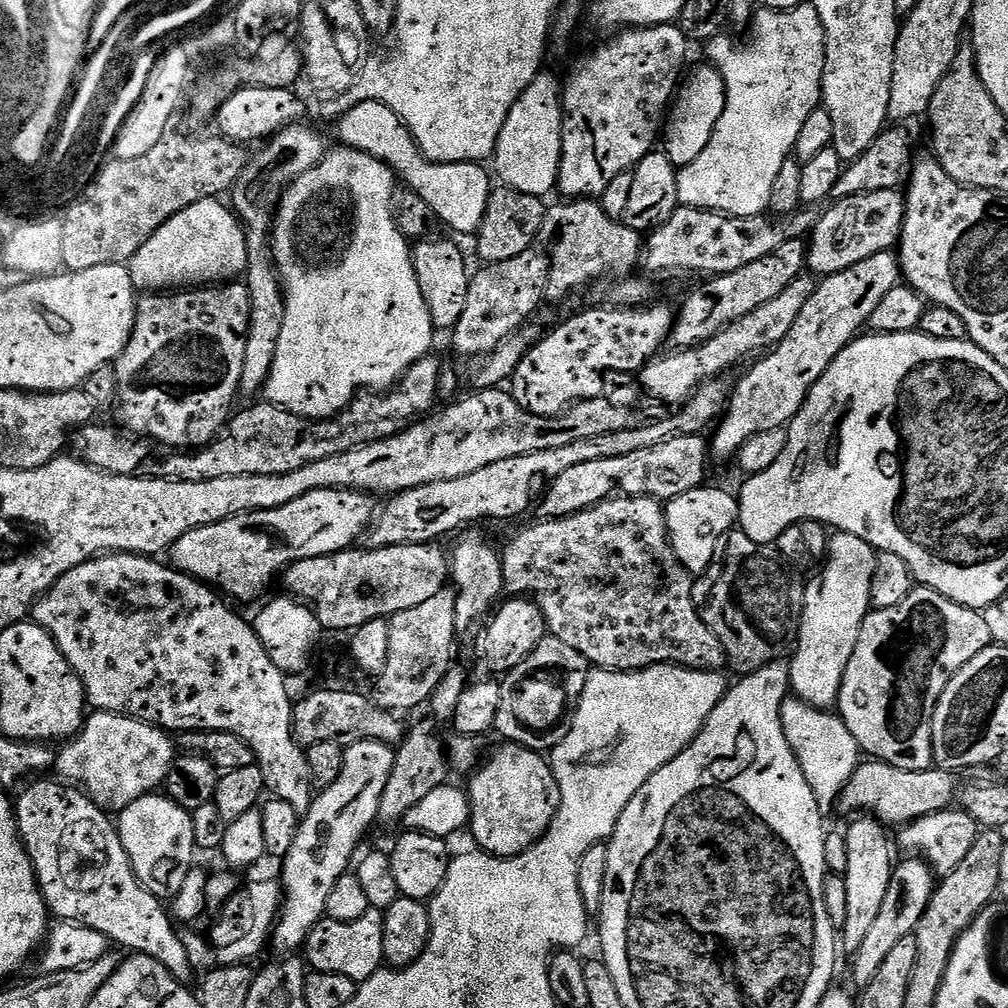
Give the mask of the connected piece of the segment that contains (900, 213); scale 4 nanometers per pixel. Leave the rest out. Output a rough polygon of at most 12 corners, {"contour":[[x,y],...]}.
{"contour":[[904,192],[835,201],[810,234],[809,273],[893,251]]}

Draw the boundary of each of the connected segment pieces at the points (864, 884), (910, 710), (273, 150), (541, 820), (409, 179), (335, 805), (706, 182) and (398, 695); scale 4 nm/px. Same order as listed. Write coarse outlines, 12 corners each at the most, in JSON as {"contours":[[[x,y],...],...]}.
{"contours":[[[871,814],[846,828],[842,944],[854,954],[888,903],[889,829]],[[932,588],[869,611],[838,715],[865,757],[933,767],[946,686],[991,644]],[[308,122],[249,155],[230,193],[248,233],[252,309],[239,390],[259,397],[286,318],[272,260],[276,206],[322,162]],[[505,743],[466,784],[470,833],[517,856],[548,832],[560,787],[541,753]],[[382,102],[339,120],[339,143],[388,165],[439,223],[479,233],[483,163],[438,164]],[[396,748],[344,749],[282,858],[277,957],[325,919],[380,820]],[[810,2],[707,41],[726,106],[677,171],[685,208],[768,212],[821,107]],[[455,591],[391,617],[374,699],[427,705],[454,666]]]}

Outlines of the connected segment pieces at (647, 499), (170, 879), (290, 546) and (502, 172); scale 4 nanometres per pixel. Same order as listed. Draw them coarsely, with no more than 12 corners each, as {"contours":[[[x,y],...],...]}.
{"contours":[[[653,496],[541,519],[507,591],[597,669],[721,671]],[[149,794],[119,813],[142,887],[176,897],[198,855],[191,812]],[[319,488],[182,534],[176,571],[252,600],[294,562],[349,551],[369,493]],[[541,70],[496,139],[505,188],[547,197],[560,179],[562,84]]]}

